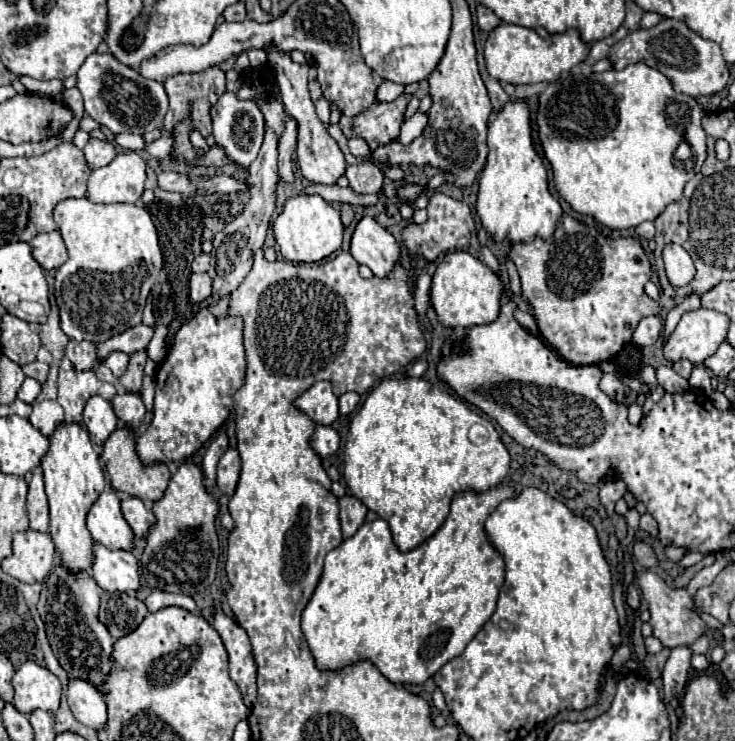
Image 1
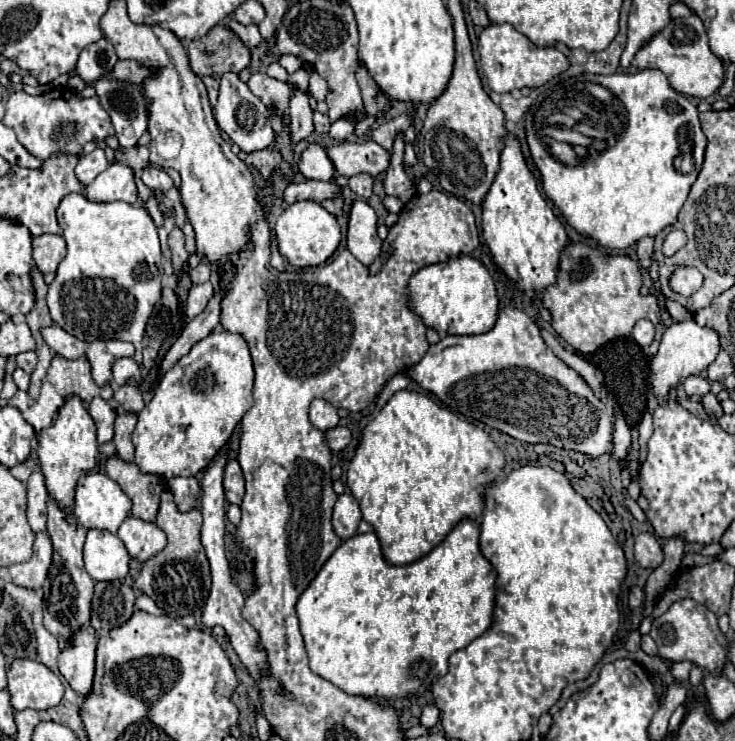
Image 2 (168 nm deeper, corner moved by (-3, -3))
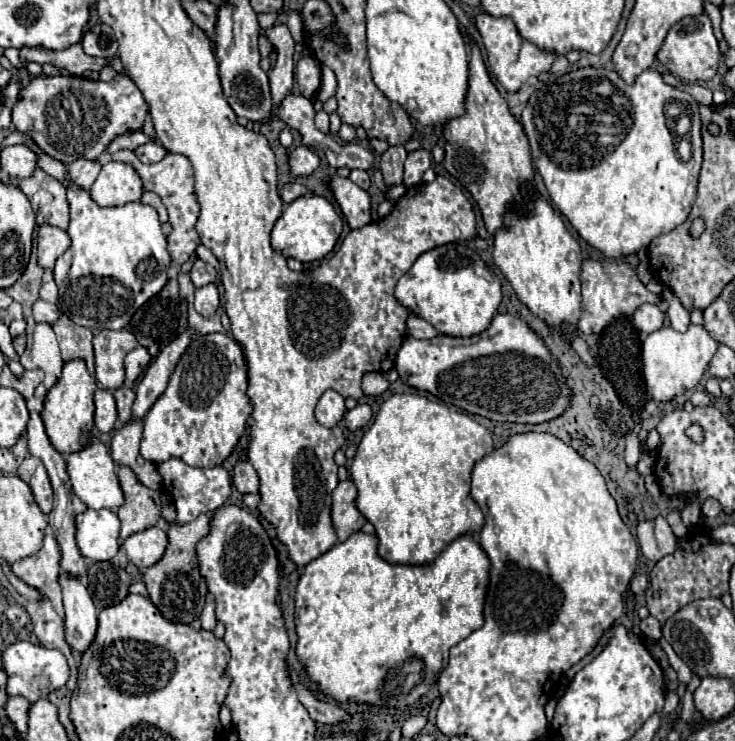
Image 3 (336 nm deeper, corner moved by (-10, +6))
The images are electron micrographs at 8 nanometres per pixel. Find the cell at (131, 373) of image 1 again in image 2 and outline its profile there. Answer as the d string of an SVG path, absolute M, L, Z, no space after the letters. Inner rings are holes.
M125 385L125 387L115 387L113 399L119 403L119 409L125 413L139 413L145 403L141 397L141 391L137 385Z

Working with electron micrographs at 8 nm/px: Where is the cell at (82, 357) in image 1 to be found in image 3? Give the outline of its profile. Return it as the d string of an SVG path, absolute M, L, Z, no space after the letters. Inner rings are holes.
M38 300L38 302L34 304L32 310L34 310L34 320L36 320L38 324L46 322L46 324L54 326L54 324L60 320L60 310L58 310L56 304L50 304L50 302L44 302L44 300Z

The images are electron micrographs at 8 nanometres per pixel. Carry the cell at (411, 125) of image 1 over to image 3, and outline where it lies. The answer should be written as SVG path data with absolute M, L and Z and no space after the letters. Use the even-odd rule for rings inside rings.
M420 148L420 150L414 150L408 154L406 162L404 162L404 184L410 188L410 186L416 186L420 180L422 180L422 174L430 168L430 152Z

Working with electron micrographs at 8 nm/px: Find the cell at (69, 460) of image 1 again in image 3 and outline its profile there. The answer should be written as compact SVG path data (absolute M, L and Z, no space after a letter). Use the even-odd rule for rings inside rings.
M70 360L64 364L62 376L54 388L48 390L42 410L42 420L48 432L48 438L52 446L62 454L80 452L84 444L88 442L86 432L96 430L94 426L94 392L96 392L96 380L86 370L86 364L82 360Z

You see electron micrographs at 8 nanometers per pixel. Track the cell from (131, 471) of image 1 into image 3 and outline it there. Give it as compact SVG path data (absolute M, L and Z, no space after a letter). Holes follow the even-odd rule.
M118 466L118 480L124 488L124 506L118 510L118 518L122 522L120 540L128 538L132 532L146 530L156 526L160 520L160 502L154 500L156 494L146 488L138 476L128 466Z

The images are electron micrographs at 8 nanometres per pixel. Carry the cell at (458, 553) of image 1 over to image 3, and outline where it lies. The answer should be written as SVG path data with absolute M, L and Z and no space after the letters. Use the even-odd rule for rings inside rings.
M354 532L346 542L338 542L332 546L326 554L320 558L312 560L296 586L296 630L298 630L298 658L306 664L308 676L320 686L322 692L326 692L330 698L340 700L340 702L366 702L366 704L382 704L382 706L394 706L394 708L404 708L420 698L412 698L410 692L418 686L432 686L436 680L436 674L448 664L448 650L456 646L460 640L470 636L474 630L484 626L484 600L490 584L490 558L482 550L482 546L476 542L472 534L462 534L454 542L450 542L434 562L430 564L390 564L378 556L378 538L376 534L366 534L366 532Z

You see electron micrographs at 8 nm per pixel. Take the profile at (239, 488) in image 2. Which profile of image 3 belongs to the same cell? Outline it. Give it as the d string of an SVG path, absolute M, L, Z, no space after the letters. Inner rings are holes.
M248 460L238 462L234 466L232 480L234 480L234 486L240 494L248 494L248 492L256 494L258 492L258 474L256 474L256 470L252 468L252 464Z

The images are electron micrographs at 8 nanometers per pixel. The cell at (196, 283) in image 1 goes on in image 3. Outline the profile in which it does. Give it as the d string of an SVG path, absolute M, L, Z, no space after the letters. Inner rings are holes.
M206 284L202 288L196 288L196 300L194 300L194 308L202 314L202 316L212 316L218 308L218 288L216 284Z

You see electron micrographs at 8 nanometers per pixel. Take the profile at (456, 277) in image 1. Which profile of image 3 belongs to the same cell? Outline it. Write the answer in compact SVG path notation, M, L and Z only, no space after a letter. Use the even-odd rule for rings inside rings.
M446 244L430 252L424 252L412 264L412 268L398 280L394 296L400 300L400 304L410 308L414 314L424 318L426 322L430 322L440 334L474 336L490 326L502 302L502 286L500 286L500 278L484 264L484 260L474 250L470 250L466 244Z

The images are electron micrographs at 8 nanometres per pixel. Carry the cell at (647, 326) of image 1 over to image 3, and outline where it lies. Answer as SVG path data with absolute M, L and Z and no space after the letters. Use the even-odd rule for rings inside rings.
M642 304L636 312L634 312L634 326L640 330L640 332L656 332L660 330L664 324L664 314L660 312L658 306L654 304Z

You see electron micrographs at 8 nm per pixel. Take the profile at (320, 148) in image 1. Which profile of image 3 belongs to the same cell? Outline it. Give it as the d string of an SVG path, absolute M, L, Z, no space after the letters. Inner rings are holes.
M308 146L294 148L288 156L288 162L290 162L290 170L294 176L310 176L320 166L320 158Z

